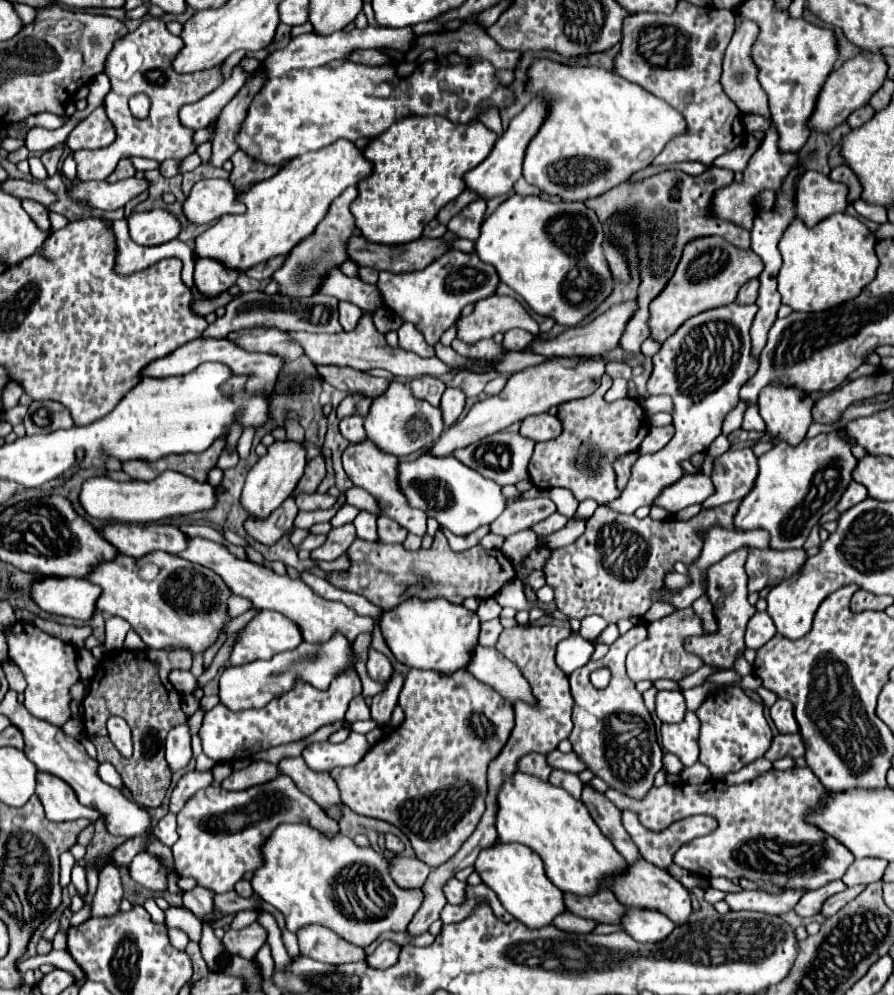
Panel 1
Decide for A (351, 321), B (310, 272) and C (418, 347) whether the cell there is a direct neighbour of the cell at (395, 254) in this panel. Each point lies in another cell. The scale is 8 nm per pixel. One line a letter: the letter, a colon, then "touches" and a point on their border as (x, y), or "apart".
A: apart
B: touches (346, 247)
C: apart

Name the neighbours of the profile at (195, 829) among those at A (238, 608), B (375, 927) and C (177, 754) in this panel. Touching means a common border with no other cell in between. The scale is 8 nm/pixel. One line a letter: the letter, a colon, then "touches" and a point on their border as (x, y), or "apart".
A: apart
B: touches (289, 822)
C: apart

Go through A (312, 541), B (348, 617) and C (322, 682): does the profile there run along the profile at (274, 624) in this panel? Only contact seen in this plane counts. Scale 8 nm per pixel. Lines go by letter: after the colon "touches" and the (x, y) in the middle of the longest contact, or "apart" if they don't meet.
A: apart
B: touches (287, 618)
C: touches (270, 658)

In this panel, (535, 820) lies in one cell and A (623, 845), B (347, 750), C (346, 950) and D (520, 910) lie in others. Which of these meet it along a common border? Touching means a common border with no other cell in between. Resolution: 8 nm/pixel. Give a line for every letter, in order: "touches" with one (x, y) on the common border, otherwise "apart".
A: touches (602, 832)
B: apart
C: apart
D: touches (539, 858)

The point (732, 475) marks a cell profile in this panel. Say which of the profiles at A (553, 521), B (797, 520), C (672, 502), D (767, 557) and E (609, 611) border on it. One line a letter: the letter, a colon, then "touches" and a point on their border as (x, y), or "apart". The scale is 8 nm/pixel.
A: apart
B: touches (754, 482)
C: touches (714, 490)
D: apart
E: touches (720, 504)

